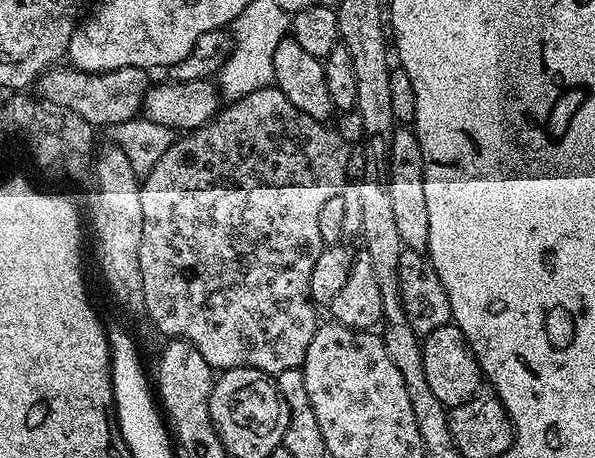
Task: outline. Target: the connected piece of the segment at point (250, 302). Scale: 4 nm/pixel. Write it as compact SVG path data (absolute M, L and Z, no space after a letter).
M268 87L265 89L258 89L249 95L232 100L228 107L220 108L219 112L207 121L199 129L193 129L182 134L180 139L172 140L169 151L165 151L165 155L161 155L161 159L157 159L157 163L153 167L153 171L149 171L147 177L142 178L139 190L141 191L141 251L139 252L139 262L141 263L141 283L143 288L141 290L141 302L147 308L147 313L151 316L151 321L164 333L164 338L178 339L181 341L188 341L193 347L197 347L197 351L201 351L202 357L205 358L205 363L211 365L212 370L222 371L225 369L259 369L265 374L274 375L281 371L289 371L290 369L298 369L302 366L305 359L305 351L309 351L309 343L313 343L313 335L316 329L319 328L320 318L315 318L317 306L311 300L311 288L309 287L309 279L313 279L313 267L317 267L317 259L321 255L324 243L321 239L321 231L318 225L321 224L321 211L325 208L325 202L334 197L340 196L343 192L344 185L349 180L349 166L353 156L353 150L347 146L347 141L335 129L330 129L330 124L313 119L309 115L305 115L305 111L297 111L297 107L293 107L293 103L289 103L289 99L285 99L285 95L280 89Z

